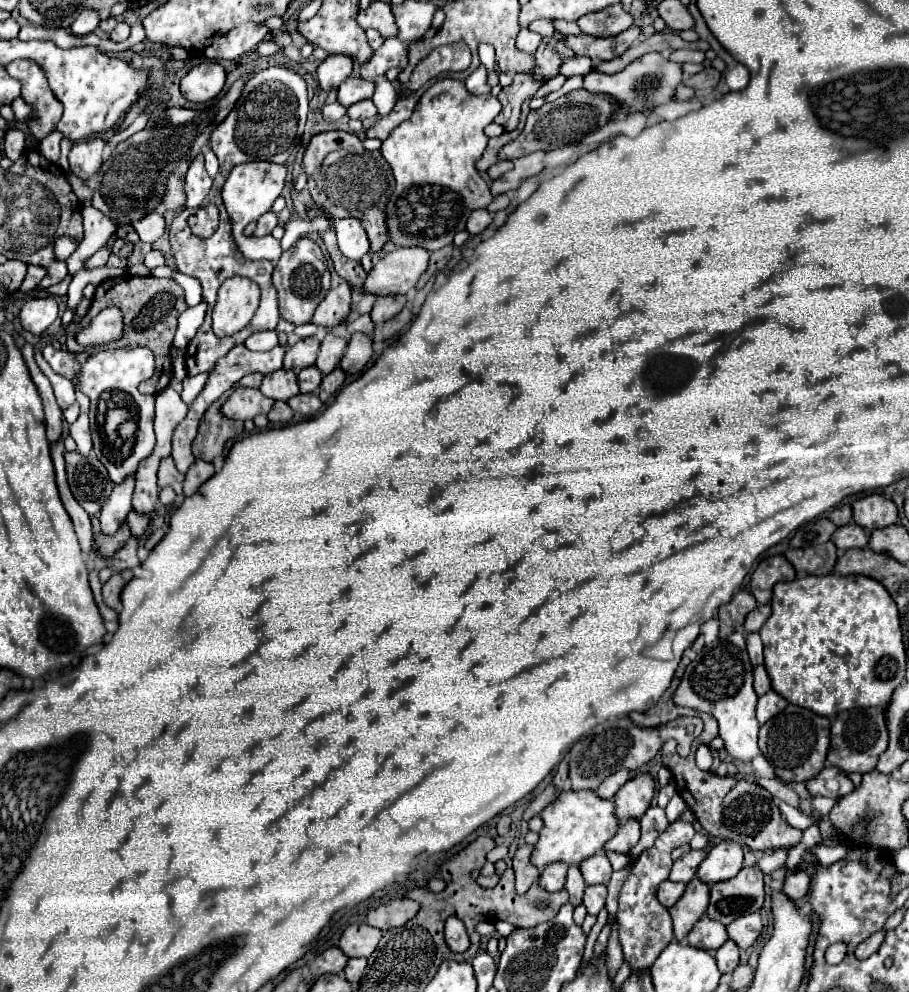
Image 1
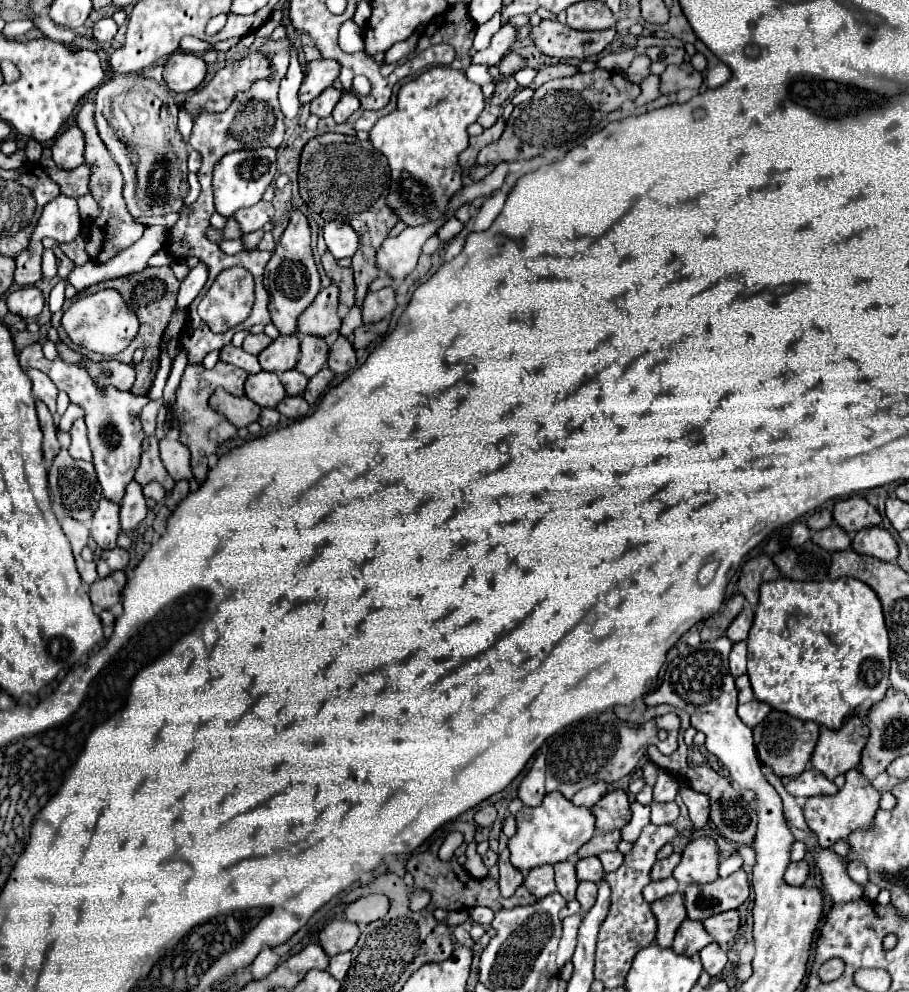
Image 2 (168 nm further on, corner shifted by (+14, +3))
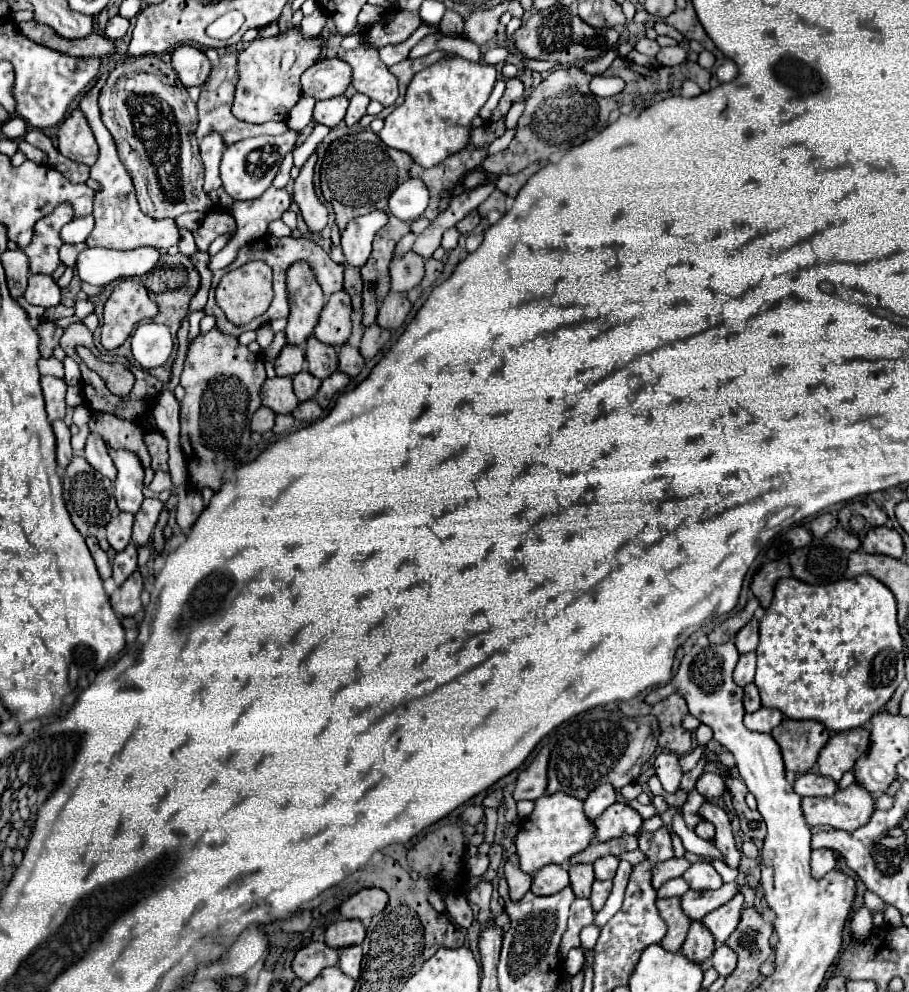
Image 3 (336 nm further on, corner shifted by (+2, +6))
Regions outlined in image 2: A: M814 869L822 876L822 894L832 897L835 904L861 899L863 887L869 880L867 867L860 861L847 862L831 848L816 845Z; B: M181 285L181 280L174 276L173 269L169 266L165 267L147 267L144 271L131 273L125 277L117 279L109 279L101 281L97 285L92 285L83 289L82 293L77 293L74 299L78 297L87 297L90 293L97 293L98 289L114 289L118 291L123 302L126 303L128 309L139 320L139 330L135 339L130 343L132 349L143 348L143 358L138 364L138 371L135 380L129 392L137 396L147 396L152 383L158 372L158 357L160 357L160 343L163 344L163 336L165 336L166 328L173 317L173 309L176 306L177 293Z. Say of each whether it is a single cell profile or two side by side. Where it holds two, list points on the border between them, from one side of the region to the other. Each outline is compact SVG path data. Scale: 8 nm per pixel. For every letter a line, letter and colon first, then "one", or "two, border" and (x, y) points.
A: two, border (848, 862), (845, 867), (847, 874), (862, 887)
B: one

